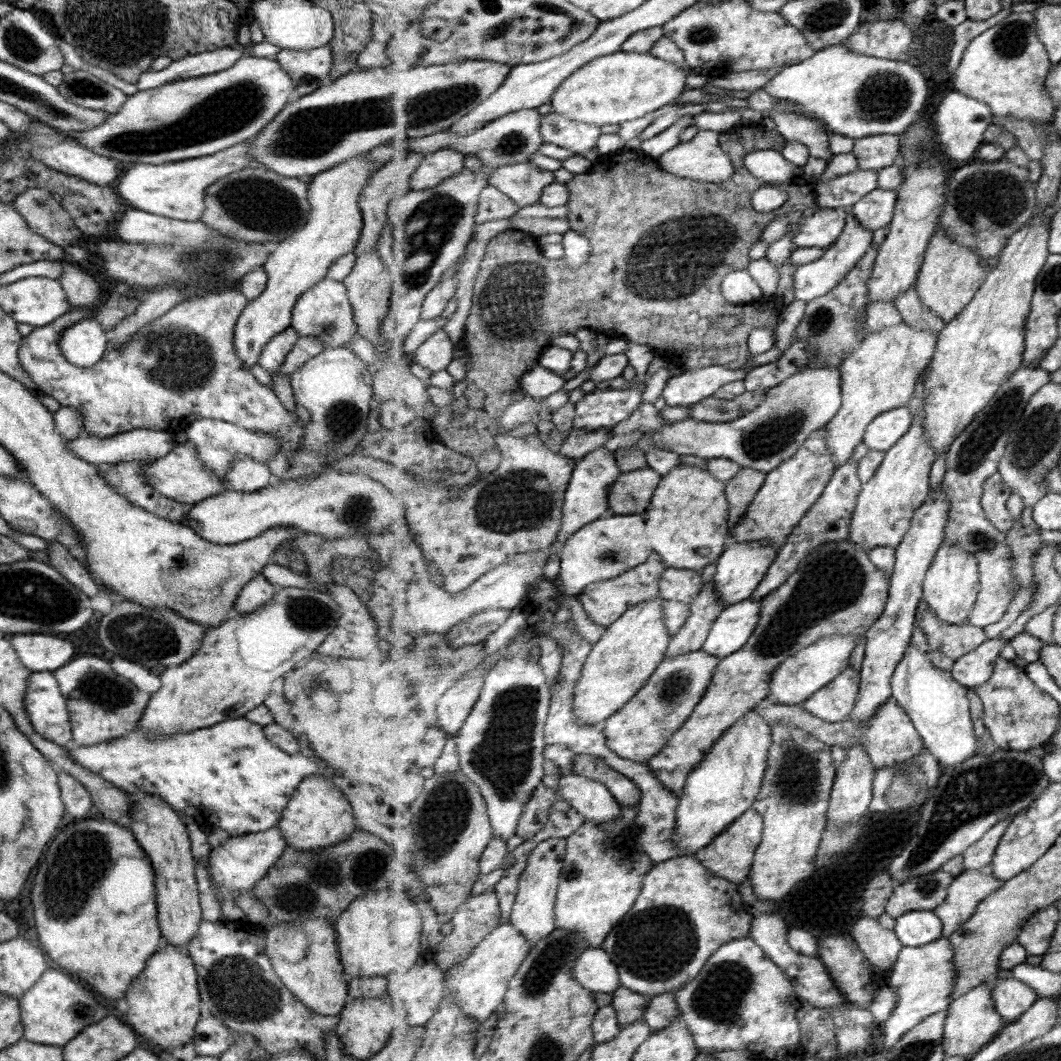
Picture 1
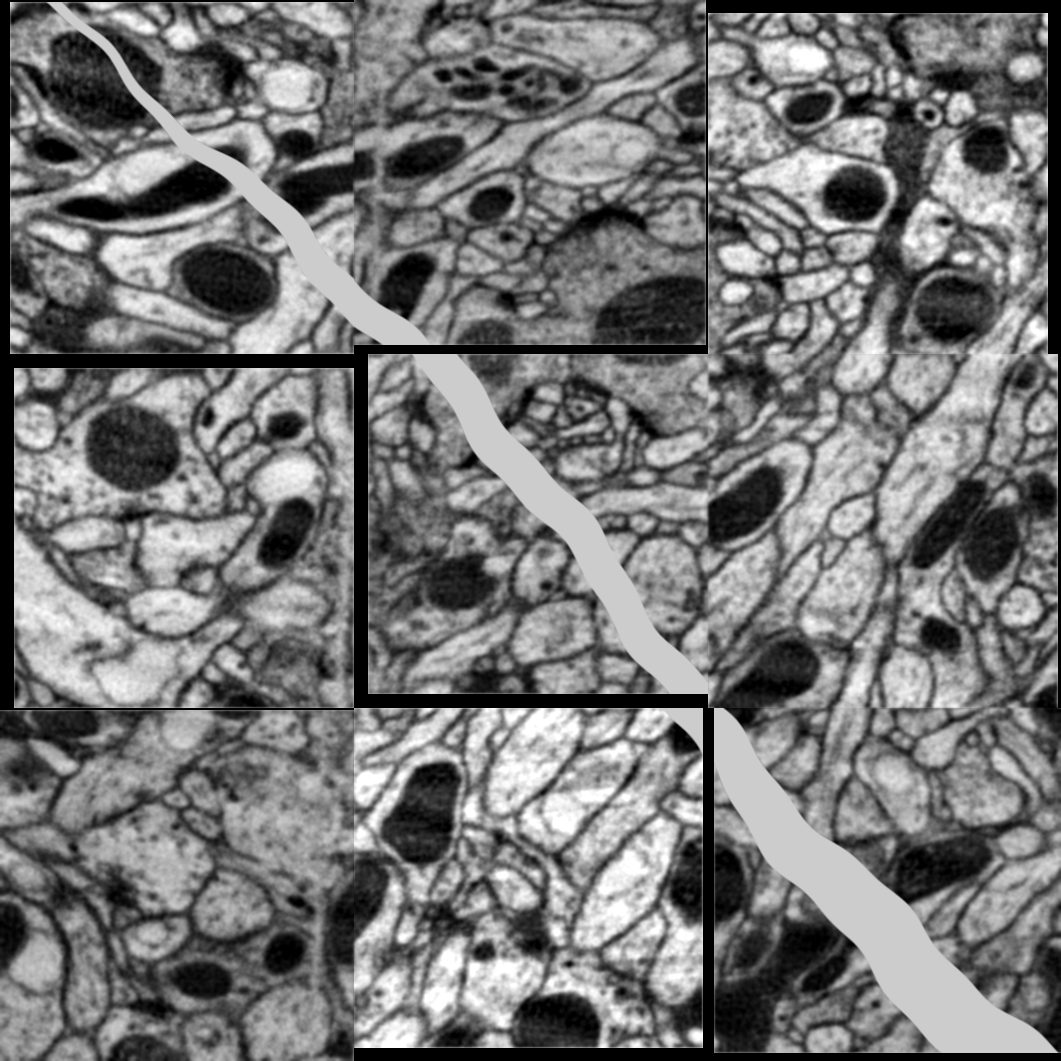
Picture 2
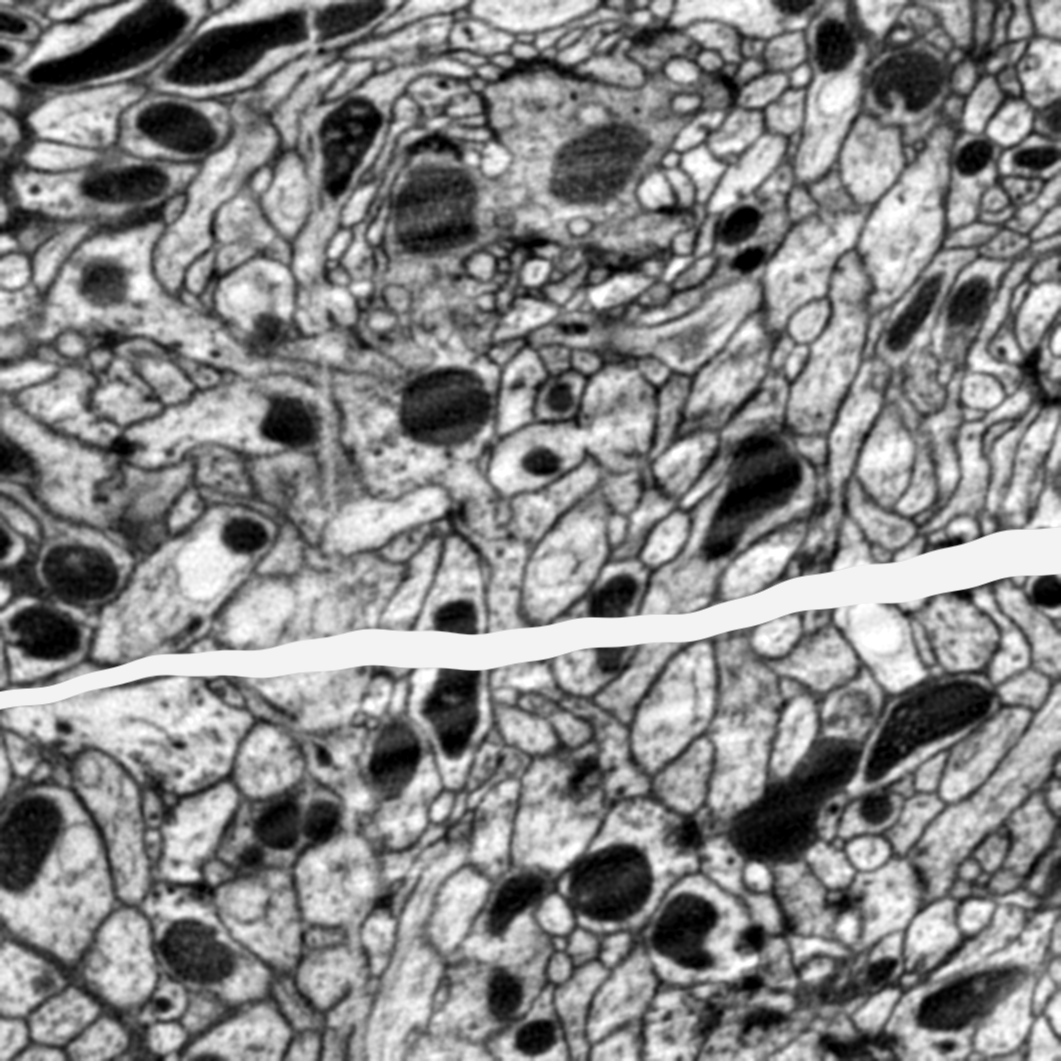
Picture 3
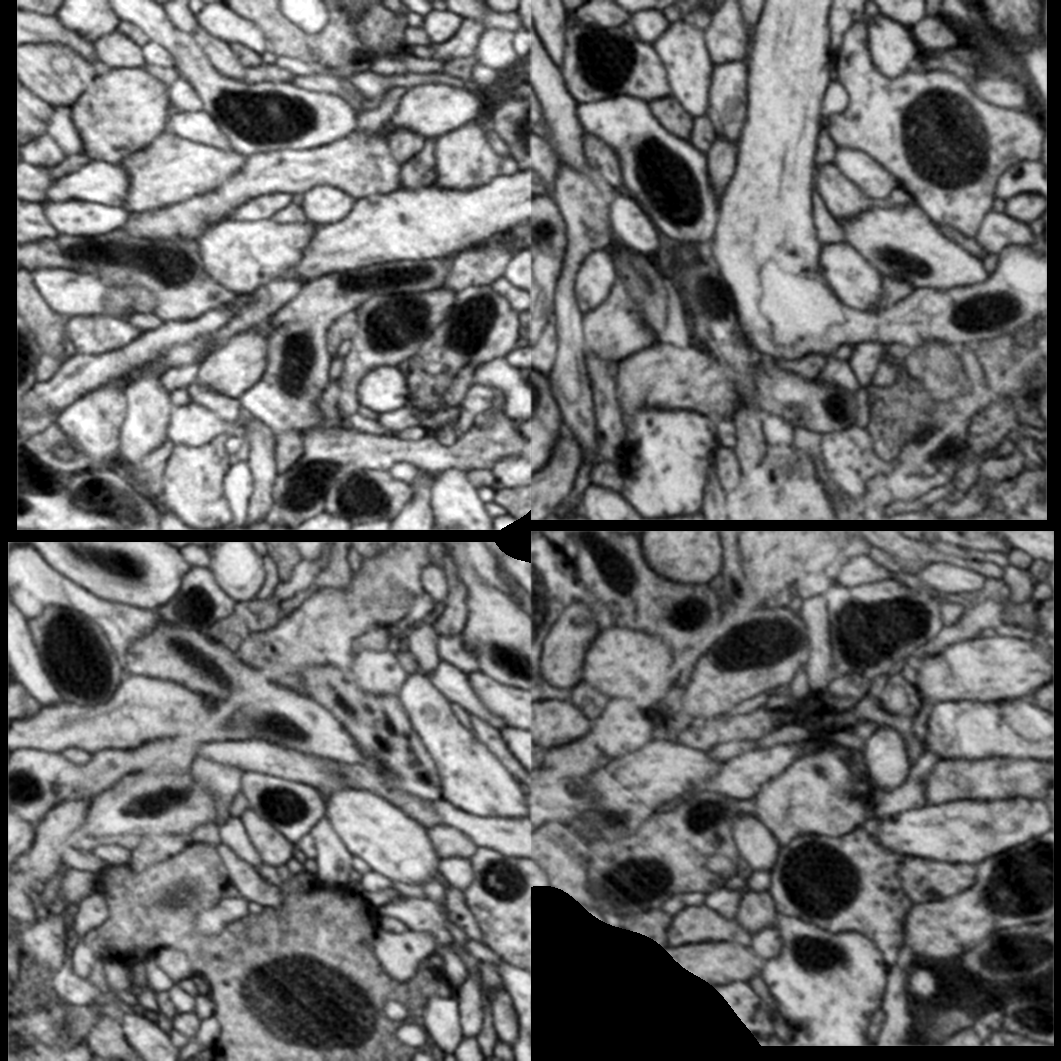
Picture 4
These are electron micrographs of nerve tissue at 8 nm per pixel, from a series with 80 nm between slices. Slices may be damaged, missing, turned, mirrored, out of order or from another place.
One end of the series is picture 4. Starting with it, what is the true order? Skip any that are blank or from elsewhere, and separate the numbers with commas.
4, 2, 1, 3

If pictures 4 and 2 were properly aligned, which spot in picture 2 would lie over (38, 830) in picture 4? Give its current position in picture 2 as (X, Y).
(324, 447)

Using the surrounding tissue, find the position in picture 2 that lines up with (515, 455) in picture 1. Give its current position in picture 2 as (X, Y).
(466, 533)

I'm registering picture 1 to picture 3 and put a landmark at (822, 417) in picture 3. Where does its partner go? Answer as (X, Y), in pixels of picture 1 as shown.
(892, 525)

